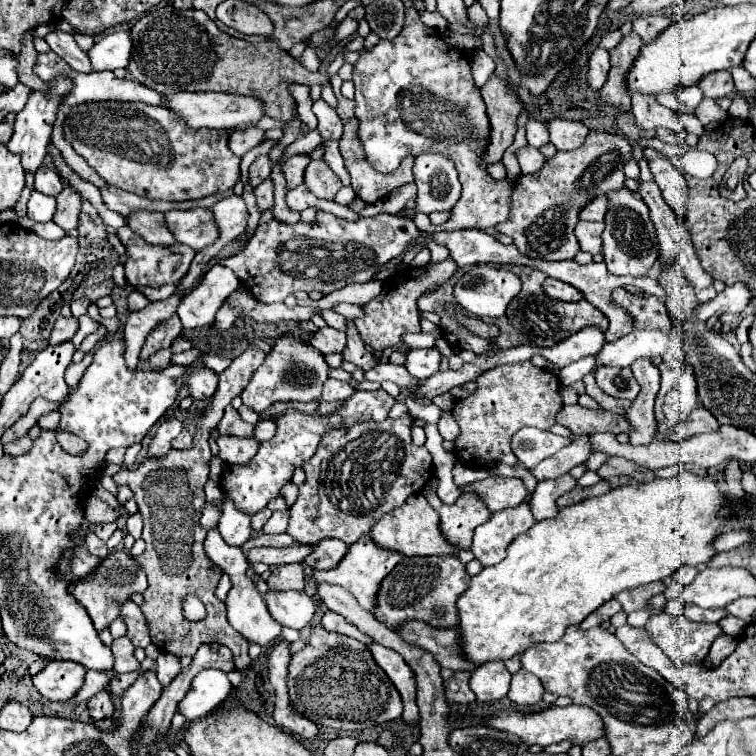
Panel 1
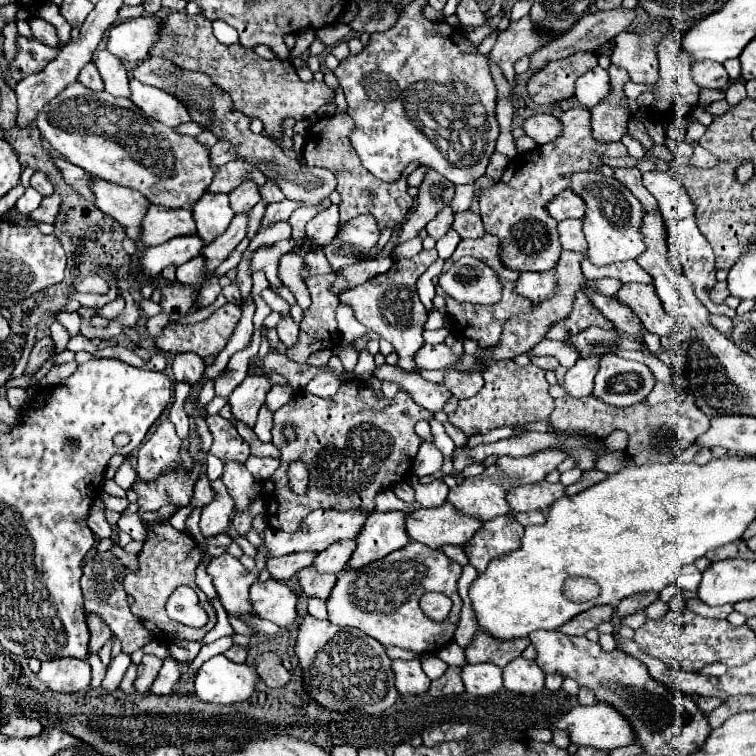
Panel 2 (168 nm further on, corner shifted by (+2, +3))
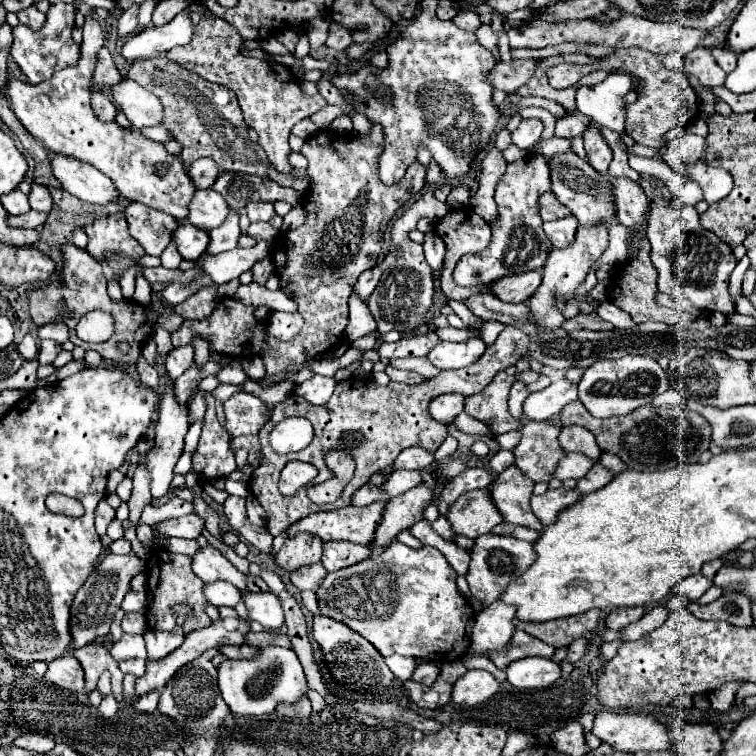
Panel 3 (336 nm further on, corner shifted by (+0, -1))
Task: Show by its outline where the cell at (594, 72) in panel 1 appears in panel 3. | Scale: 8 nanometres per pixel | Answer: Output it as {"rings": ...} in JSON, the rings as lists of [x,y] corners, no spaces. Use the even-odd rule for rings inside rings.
{"rings":[[[610,74],[600,84],[578,88],[576,108],[590,116],[592,122],[622,134],[626,124],[624,96],[630,92],[630,86],[628,74]]]}

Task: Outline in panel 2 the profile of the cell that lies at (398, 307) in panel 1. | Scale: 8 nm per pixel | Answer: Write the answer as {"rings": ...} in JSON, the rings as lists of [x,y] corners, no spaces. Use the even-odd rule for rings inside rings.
{"rings":[[[422,250],[420,254],[412,258],[400,258],[392,264],[392,268],[380,276],[370,278],[362,286],[354,290],[346,290],[340,294],[340,300],[344,304],[350,304],[354,308],[356,318],[368,326],[372,332],[376,332],[380,338],[388,340],[394,350],[398,352],[398,362],[396,366],[404,372],[416,372],[416,362],[414,356],[422,348],[422,332],[424,324],[428,318],[428,310],[422,306],[416,290],[418,278],[428,270],[430,264],[434,264],[438,258],[436,250]]]}

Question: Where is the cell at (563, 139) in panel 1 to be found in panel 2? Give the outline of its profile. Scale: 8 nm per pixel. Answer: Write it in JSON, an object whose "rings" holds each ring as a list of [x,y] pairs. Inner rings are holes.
{"rings":[[[536,114],[536,116],[530,116],[524,120],[522,130],[536,144],[546,144],[546,142],[552,142],[552,138],[556,138],[556,134],[560,134],[562,126],[560,126],[560,120],[552,114]]]}

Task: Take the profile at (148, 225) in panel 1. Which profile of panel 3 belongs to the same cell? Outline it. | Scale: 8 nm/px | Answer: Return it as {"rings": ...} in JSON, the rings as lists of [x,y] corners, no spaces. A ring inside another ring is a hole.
{"rings":[[[54,154],[52,170],[54,170],[54,176],[62,182],[62,188],[84,202],[102,206],[102,204],[114,204],[120,200],[120,194],[114,188],[112,180],[90,164]]]}

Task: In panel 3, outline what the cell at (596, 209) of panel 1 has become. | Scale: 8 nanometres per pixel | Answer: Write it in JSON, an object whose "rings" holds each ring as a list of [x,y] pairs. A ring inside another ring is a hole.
{"rings":[[[546,192],[546,194],[542,194],[542,198],[540,198],[540,216],[542,216],[544,220],[562,220],[562,218],[568,218],[568,216],[572,216],[572,214],[570,214],[570,208],[562,206],[562,204],[558,202],[558,198],[554,198],[554,194]]]}

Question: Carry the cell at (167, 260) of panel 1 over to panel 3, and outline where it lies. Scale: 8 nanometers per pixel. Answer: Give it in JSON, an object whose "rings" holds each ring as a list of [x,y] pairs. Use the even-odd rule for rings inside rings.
{"rings":[[[182,222],[174,232],[174,242],[184,260],[198,260],[208,248],[208,232],[190,226],[190,222]]]}

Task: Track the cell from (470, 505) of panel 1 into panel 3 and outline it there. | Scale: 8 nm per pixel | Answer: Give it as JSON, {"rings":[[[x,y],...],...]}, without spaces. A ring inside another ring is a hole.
{"rings":[[[514,464],[508,466],[504,472],[496,474],[494,482],[488,488],[494,506],[506,522],[542,530],[538,518],[530,512],[532,490],[534,482]]]}

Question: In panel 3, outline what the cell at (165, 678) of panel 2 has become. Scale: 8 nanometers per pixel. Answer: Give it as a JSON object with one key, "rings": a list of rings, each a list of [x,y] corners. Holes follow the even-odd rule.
{"rings":[[[152,690],[150,694],[144,694],[144,696],[140,696],[138,698],[138,702],[134,704],[134,708],[136,710],[144,710],[144,708],[148,708],[148,710],[156,710],[156,706],[158,706],[158,698],[160,698],[160,690]]]}

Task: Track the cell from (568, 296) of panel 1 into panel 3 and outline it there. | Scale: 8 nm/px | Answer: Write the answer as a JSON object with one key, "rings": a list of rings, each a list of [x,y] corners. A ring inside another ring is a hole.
{"rings":[[[536,270],[536,272],[504,276],[492,284],[492,290],[494,290],[494,296],[500,298],[502,302],[518,304],[518,302],[526,302],[540,284],[542,284],[542,274],[540,270]]]}

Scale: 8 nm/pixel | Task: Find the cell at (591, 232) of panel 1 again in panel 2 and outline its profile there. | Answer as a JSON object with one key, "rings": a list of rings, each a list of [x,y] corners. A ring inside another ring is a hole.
{"rings":[[[582,220],[558,222],[558,238],[560,238],[562,250],[586,252],[586,248],[588,248],[588,244],[584,242],[584,234],[582,234]]]}

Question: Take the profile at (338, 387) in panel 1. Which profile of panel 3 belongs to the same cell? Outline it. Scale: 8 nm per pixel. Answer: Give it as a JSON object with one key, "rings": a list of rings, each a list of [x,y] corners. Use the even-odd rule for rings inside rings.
{"rings":[[[316,374],[316,376],[312,376],[310,380],[306,380],[304,384],[296,386],[294,394],[306,398],[306,400],[312,402],[312,404],[326,404],[326,402],[330,400],[334,388],[336,388],[336,380],[334,380],[334,378]]]}

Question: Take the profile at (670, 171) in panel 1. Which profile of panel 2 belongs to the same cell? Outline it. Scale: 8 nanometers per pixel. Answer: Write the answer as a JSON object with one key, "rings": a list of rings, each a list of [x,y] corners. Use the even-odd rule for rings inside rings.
{"rings":[[[652,170],[652,172],[644,174],[644,186],[656,198],[660,214],[664,218],[664,224],[666,224],[666,230],[668,230],[668,248],[670,248],[668,258],[670,258],[672,268],[686,274],[686,278],[694,286],[696,296],[710,310],[710,314],[724,314],[728,318],[734,318],[736,316],[734,308],[730,308],[726,304],[716,304],[716,302],[710,300],[710,290],[716,284],[716,268],[714,268],[716,256],[712,252],[712,246],[708,244],[708,240],[702,236],[702,232],[696,226],[694,204],[688,196],[686,188],[678,180],[674,180],[668,172],[658,172],[658,170]]]}

